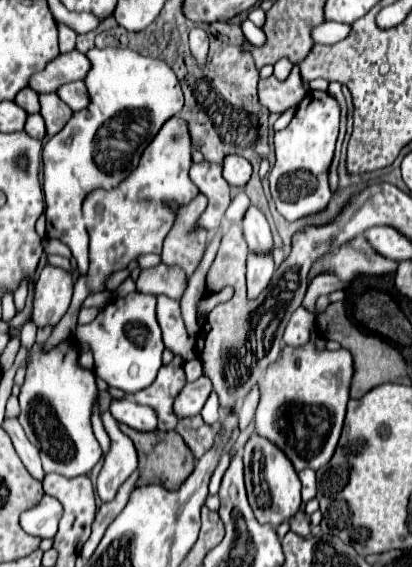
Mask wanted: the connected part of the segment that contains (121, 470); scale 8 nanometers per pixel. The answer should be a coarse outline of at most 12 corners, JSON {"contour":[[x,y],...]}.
{"contour":[[102,409],[112,447],[104,457],[96,491],[112,501],[138,469],[132,439]]}

